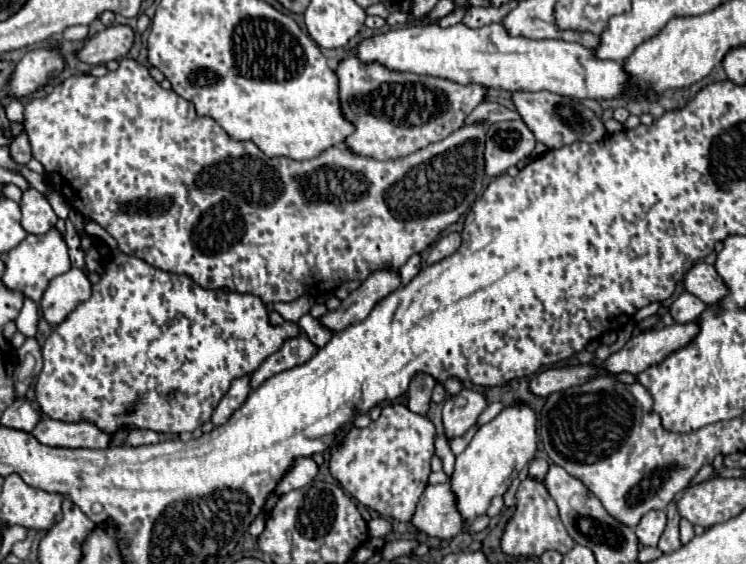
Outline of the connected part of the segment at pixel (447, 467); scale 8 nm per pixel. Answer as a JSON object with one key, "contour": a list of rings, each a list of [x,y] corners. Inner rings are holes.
{"contour":[[[442,430],[438,432],[438,436],[436,436],[436,440],[434,440],[434,446],[436,446],[436,456],[438,456],[438,458],[442,460],[442,464],[444,464],[444,472],[450,476],[452,470],[454,470],[454,454],[452,454],[450,444],[448,444],[446,436],[442,434]]]}

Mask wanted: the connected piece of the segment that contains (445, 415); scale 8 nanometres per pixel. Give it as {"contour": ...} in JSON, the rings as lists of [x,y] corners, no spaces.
{"contour":[[[463,388],[458,394],[464,396],[468,400],[468,404],[464,408],[458,408],[455,404],[455,396],[449,396],[444,403],[442,410],[442,424],[444,434],[450,438],[458,438],[464,436],[466,430],[476,424],[478,416],[482,414],[482,410],[486,408],[486,398],[480,392]]]}

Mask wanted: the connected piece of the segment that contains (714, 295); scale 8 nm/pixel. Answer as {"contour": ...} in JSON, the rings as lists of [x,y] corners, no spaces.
{"contour":[[[706,262],[694,264],[682,280],[686,292],[698,296],[706,304],[716,304],[728,290],[722,282],[722,278],[716,274],[716,268]]]}

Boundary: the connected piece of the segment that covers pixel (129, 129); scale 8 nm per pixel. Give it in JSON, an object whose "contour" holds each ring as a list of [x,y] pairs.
{"contour":[[[132,58],[120,60],[116,72],[108,72],[102,78],[92,74],[72,76],[60,82],[48,96],[32,98],[24,108],[24,128],[32,146],[32,156],[42,162],[44,176],[52,184],[56,192],[60,192],[68,204],[80,212],[84,218],[100,224],[116,242],[124,254],[142,258],[144,262],[176,274],[188,274],[196,284],[204,288],[228,288],[232,292],[248,292],[256,294],[264,300],[264,304],[272,302],[294,302],[302,296],[326,296],[334,292],[342,282],[360,280],[364,282],[372,272],[382,268],[398,270],[412,254],[424,252],[442,230],[454,224],[462,214],[466,214],[472,202],[482,194],[482,178],[484,178],[484,130],[480,124],[466,124],[460,130],[452,132],[448,138],[430,144],[410,156],[396,160],[374,160],[352,154],[344,144],[324,150],[320,156],[296,162],[290,158],[268,158],[256,144],[252,142],[234,142],[228,134],[212,120],[198,116],[192,102],[180,98],[174,90],[164,90],[148,72],[148,68]]]}

